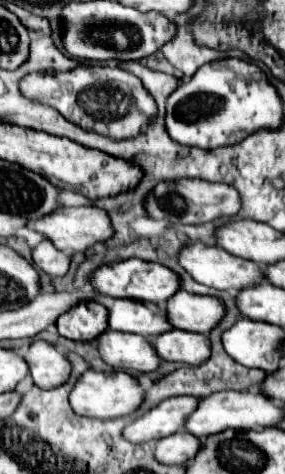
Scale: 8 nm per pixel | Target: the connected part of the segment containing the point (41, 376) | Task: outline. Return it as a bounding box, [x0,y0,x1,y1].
[23,340,71,390]

